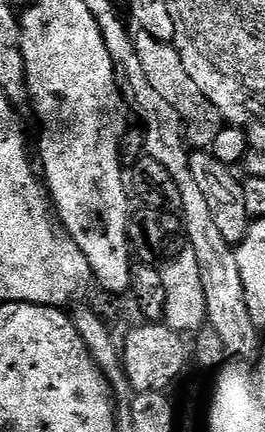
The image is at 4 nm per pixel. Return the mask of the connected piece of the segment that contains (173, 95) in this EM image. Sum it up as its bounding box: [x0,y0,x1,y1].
[135,34,223,149]

